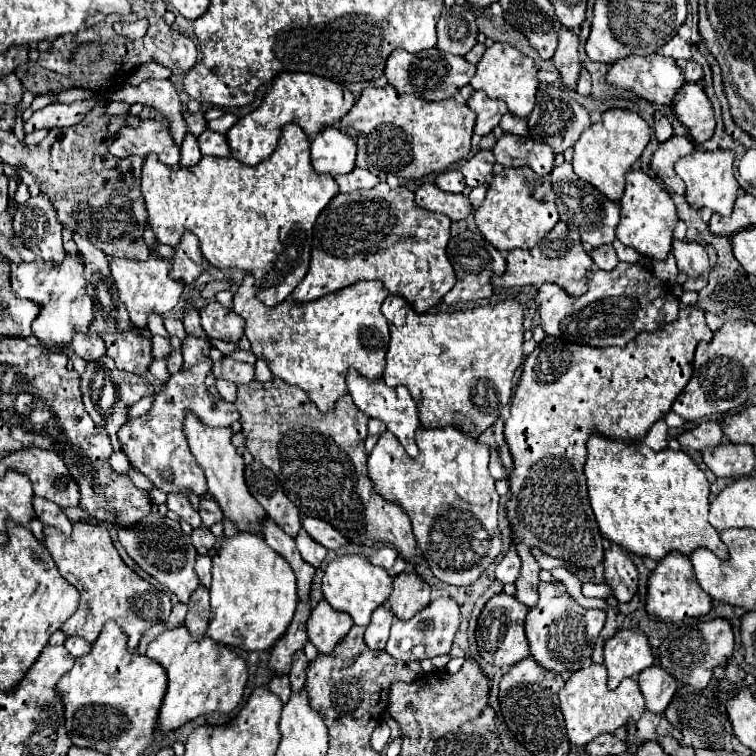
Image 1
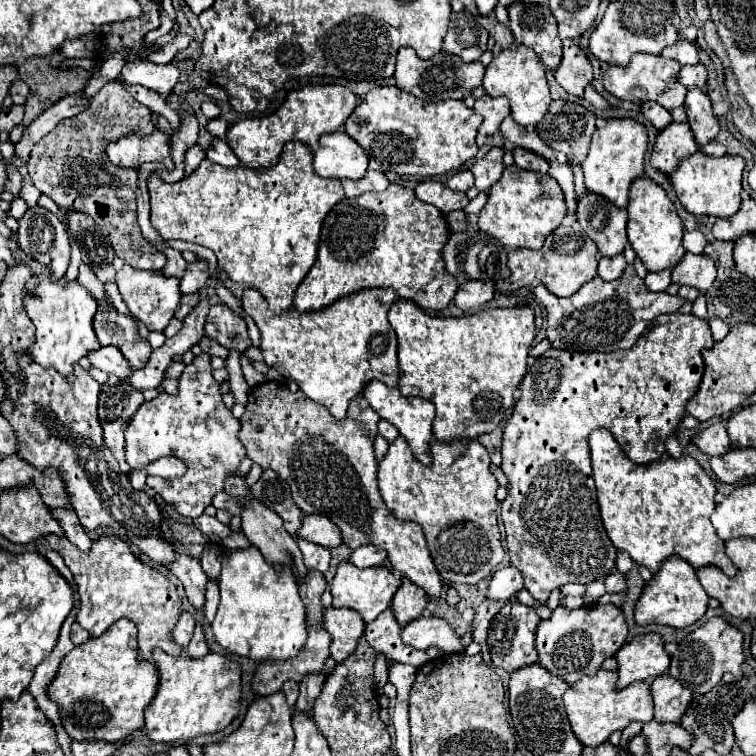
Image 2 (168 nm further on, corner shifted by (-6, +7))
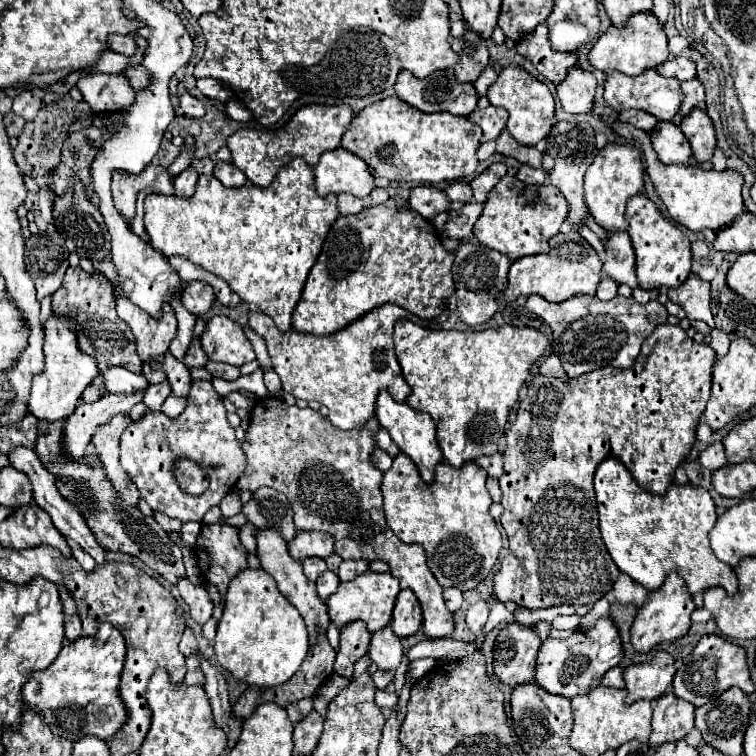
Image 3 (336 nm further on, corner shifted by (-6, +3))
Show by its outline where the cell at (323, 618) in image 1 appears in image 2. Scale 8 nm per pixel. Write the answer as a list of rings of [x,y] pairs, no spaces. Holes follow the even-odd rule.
[[[326,608],[324,626],[332,634],[330,656],[336,660],[336,664],[340,664],[356,650],[356,644],[364,634],[364,620],[360,614],[356,614],[356,610]]]

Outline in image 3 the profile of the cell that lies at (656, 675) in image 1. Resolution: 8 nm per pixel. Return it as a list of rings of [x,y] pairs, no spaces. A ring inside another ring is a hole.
[[[672,692],[656,698],[652,716],[650,744],[658,746],[672,740],[682,740],[694,728],[694,706]]]

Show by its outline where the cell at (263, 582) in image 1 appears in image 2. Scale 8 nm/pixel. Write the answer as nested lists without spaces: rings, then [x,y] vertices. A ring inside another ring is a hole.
[[[258,548],[232,550],[222,558],[222,574],[218,578],[220,606],[212,622],[214,640],[224,650],[252,658],[254,662],[264,660],[290,660],[294,658],[308,638],[306,608],[298,596],[296,580],[290,570],[276,572],[264,562]]]

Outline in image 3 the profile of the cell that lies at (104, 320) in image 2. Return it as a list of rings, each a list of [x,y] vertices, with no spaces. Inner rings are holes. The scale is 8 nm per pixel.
[[[80,266],[70,268],[64,276],[62,286],[52,296],[52,310],[54,312],[68,312],[78,322],[78,342],[80,350],[92,354],[98,362],[100,370],[108,366],[122,366],[132,372],[142,372],[142,360],[136,354],[134,334],[130,326],[118,318],[112,284],[102,276],[90,276]]]

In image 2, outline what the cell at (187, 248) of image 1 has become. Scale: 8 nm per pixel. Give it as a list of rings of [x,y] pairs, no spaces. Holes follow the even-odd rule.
[[[206,260],[192,262],[192,264],[188,264],[186,274],[184,274],[182,282],[180,282],[180,292],[182,294],[200,292],[206,286],[208,278],[210,278],[210,274],[208,274],[208,262]]]

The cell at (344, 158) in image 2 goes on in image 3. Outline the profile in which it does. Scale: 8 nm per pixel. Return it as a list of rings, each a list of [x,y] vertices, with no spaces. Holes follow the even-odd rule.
[[[342,148],[328,150],[320,156],[320,162],[314,166],[314,178],[320,196],[330,192],[350,192],[362,198],[374,188],[374,178],[368,172],[368,166],[356,154]]]

